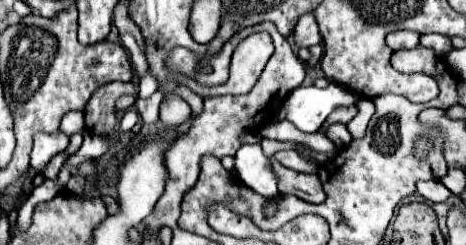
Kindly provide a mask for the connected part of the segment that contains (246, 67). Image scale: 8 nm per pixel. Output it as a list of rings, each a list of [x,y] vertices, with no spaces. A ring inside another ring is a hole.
[[[266,31],[252,33],[246,39],[238,43],[232,55],[230,63],[230,77],[222,85],[202,85],[194,79],[186,79],[186,85],[202,95],[202,97],[212,97],[212,95],[246,95],[258,81],[266,61],[272,57],[274,45],[270,41],[270,35]]]

